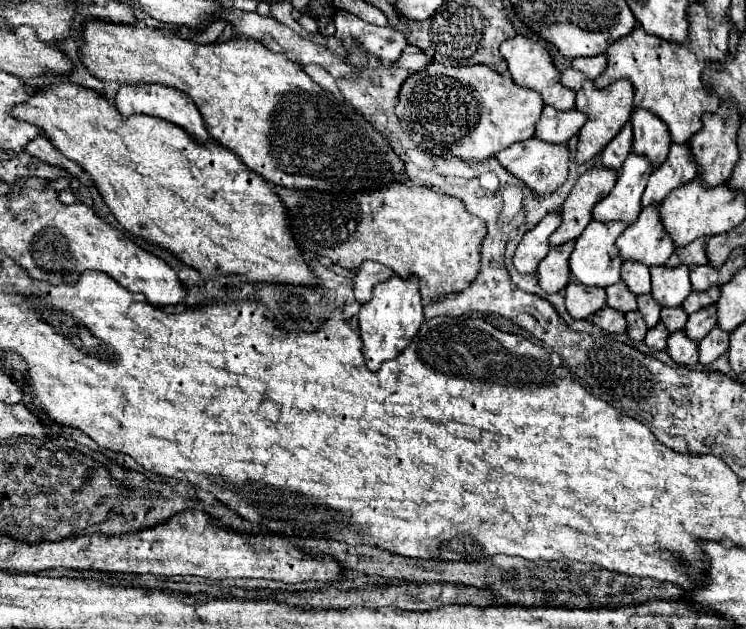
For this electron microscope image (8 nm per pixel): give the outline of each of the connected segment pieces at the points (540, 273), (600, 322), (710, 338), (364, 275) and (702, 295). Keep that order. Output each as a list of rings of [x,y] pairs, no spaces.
[[[573,241],[551,247],[549,255],[541,261],[539,269],[537,269],[537,277],[539,277],[539,285],[543,291],[547,293],[559,293],[571,279],[571,271],[569,271],[569,255],[573,251]]]
[[[603,307],[593,315],[593,323],[607,331],[607,333],[625,333],[627,331],[627,323],[625,323],[625,315],[619,313],[617,309],[609,309]]]
[[[713,327],[705,339],[699,341],[699,361],[703,365],[713,363],[717,357],[721,357],[729,349],[729,333]]]
[[[365,261],[365,265],[361,265],[361,269],[357,269],[355,277],[353,277],[353,283],[355,283],[355,297],[365,303],[371,299],[371,291],[373,291],[373,285],[379,285],[387,279],[391,279],[395,273],[389,271],[389,267],[381,265],[381,263],[371,263],[371,261]]]
[[[713,287],[707,291],[691,291],[691,295],[683,301],[683,309],[687,313],[695,313],[695,311],[703,309],[705,305],[717,303],[717,299],[719,299],[719,287]]]

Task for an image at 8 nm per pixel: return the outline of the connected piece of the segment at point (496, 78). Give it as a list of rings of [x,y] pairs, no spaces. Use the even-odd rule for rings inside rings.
[[[429,65],[425,71],[411,75],[399,93],[397,117],[401,119],[401,129],[409,133],[415,145],[431,153],[451,151],[455,157],[465,161],[483,161],[511,143],[531,139],[535,135],[535,125],[541,117],[545,103],[541,93],[533,89],[525,89],[517,85],[509,73],[495,73],[487,65],[471,65],[471,67],[445,67],[445,65]]]

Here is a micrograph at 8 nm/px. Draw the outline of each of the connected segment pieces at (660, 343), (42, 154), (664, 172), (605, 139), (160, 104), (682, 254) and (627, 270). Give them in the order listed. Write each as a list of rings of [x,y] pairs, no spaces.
[[[657,323],[653,329],[647,331],[647,337],[645,337],[645,345],[651,349],[651,351],[663,351],[667,347],[667,337],[669,337],[669,331],[665,329],[663,323]]]
[[[37,137],[37,141],[31,141],[29,145],[27,145],[27,153],[29,155],[33,155],[33,157],[37,157],[37,159],[41,159],[41,161],[45,161],[45,163],[49,163],[49,165],[57,165],[57,167],[61,167],[61,169],[65,169],[67,173],[71,173],[73,177],[81,177],[81,167],[77,165],[77,163],[73,163],[73,161],[69,161],[47,137]]]
[[[671,143],[665,163],[659,165],[649,177],[649,183],[643,193],[643,207],[661,203],[673,189],[689,183],[695,175],[697,175],[697,163],[693,161],[689,145]]]
[[[585,79],[581,89],[577,89],[575,107],[587,113],[587,121],[579,131],[579,145],[577,145],[577,163],[585,163],[591,157],[599,155],[603,147],[619,133],[619,129],[629,121],[633,113],[633,85],[627,79],[619,79],[605,89],[597,89],[593,81]]]
[[[123,85],[119,89],[119,93],[115,95],[115,107],[123,117],[131,117],[131,115],[151,115],[151,117],[161,117],[177,127],[181,127],[183,131],[187,131],[193,139],[197,139],[197,143],[207,143],[209,135],[207,129],[203,125],[203,117],[197,111],[197,107],[193,105],[191,97],[169,89],[169,87],[161,87],[161,85]]]
[[[701,237],[701,239],[695,239],[695,241],[691,241],[689,245],[683,245],[683,247],[677,247],[675,249],[675,253],[669,257],[669,261],[667,261],[667,265],[673,265],[673,267],[677,267],[677,265],[703,265],[703,263],[707,263],[707,255],[705,255],[705,237]]]
[[[625,261],[621,269],[621,279],[629,285],[629,289],[635,295],[643,295],[651,291],[651,281],[649,281],[649,267],[639,261]]]

